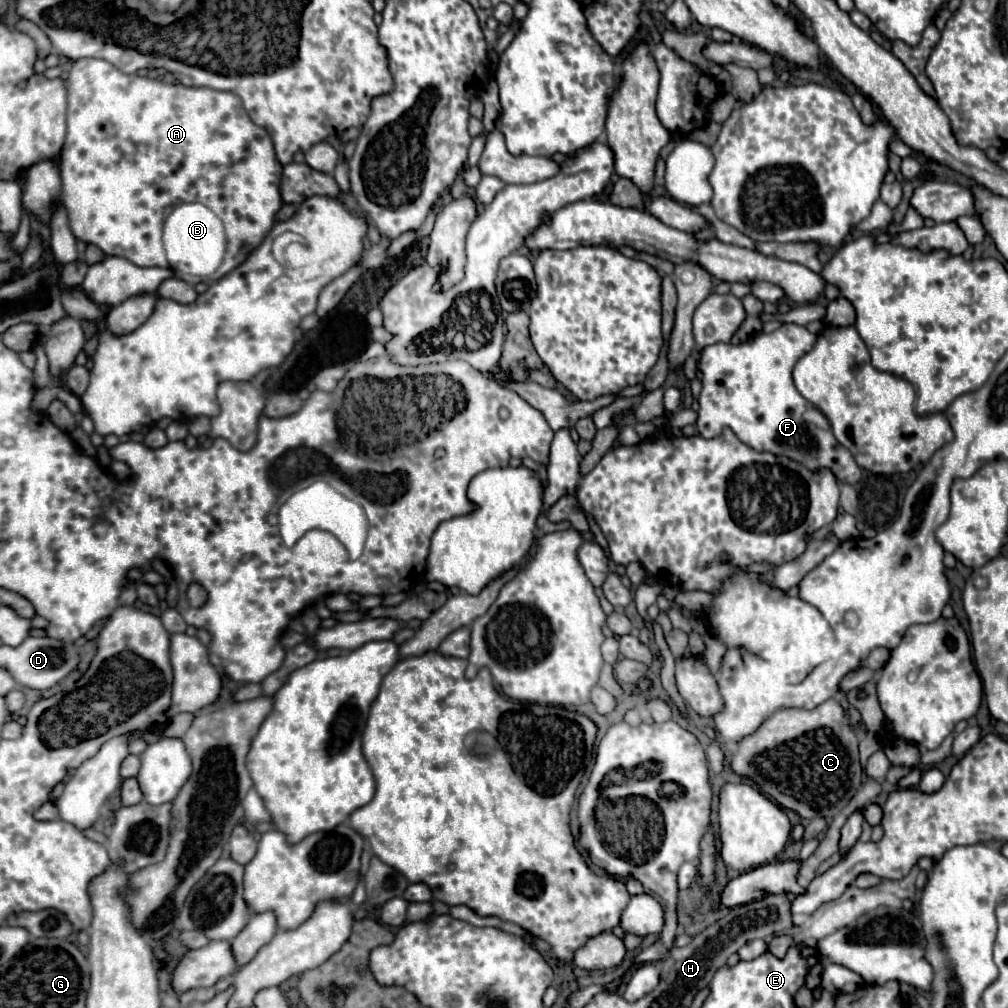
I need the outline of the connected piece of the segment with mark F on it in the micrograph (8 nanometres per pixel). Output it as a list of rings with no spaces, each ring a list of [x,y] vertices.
[[[782,324],[778,330],[766,334],[760,332],[752,336],[750,340],[742,344],[728,344],[728,342],[718,342],[712,346],[706,346],[702,350],[700,358],[700,370],[702,370],[702,392],[698,398],[700,410],[698,410],[698,420],[696,428],[700,436],[704,438],[716,438],[722,434],[724,428],[730,428],[740,442],[750,446],[756,452],[770,452],[776,456],[786,456],[792,458],[794,462],[800,462],[802,466],[808,466],[808,470],[822,470],[828,468],[836,476],[840,484],[858,484],[862,470],[856,466],[856,460],[840,442],[836,442],[834,434],[830,432],[830,424],[822,414],[814,410],[814,406],[796,390],[792,382],[792,370],[794,364],[812,350],[816,344],[816,334],[808,332],[804,326],[798,324]]]

